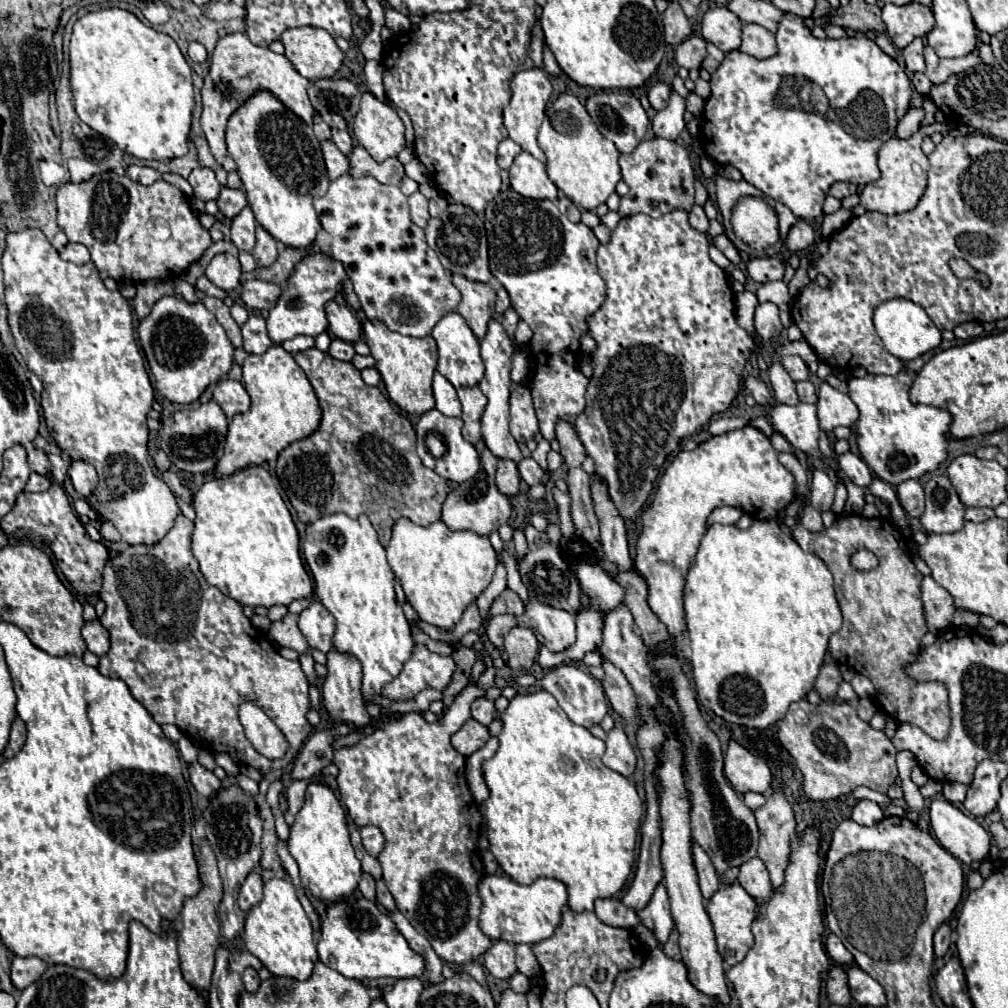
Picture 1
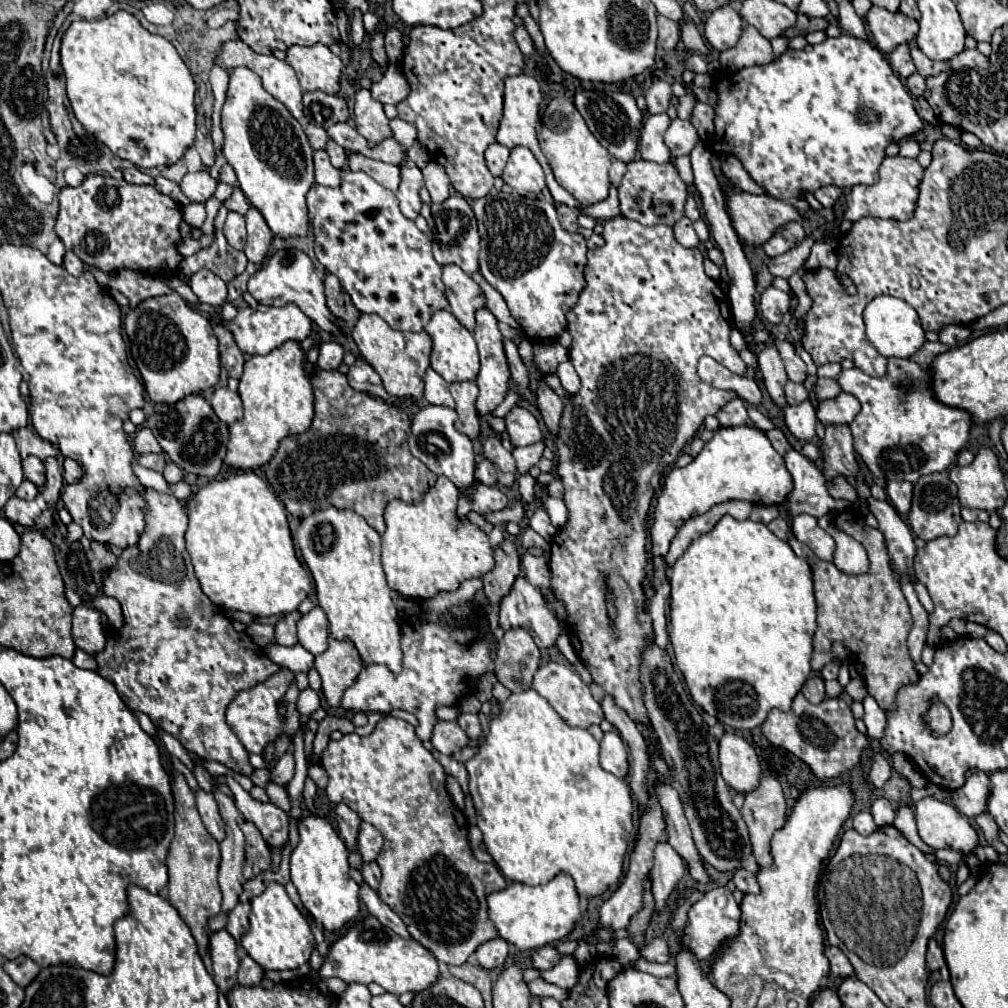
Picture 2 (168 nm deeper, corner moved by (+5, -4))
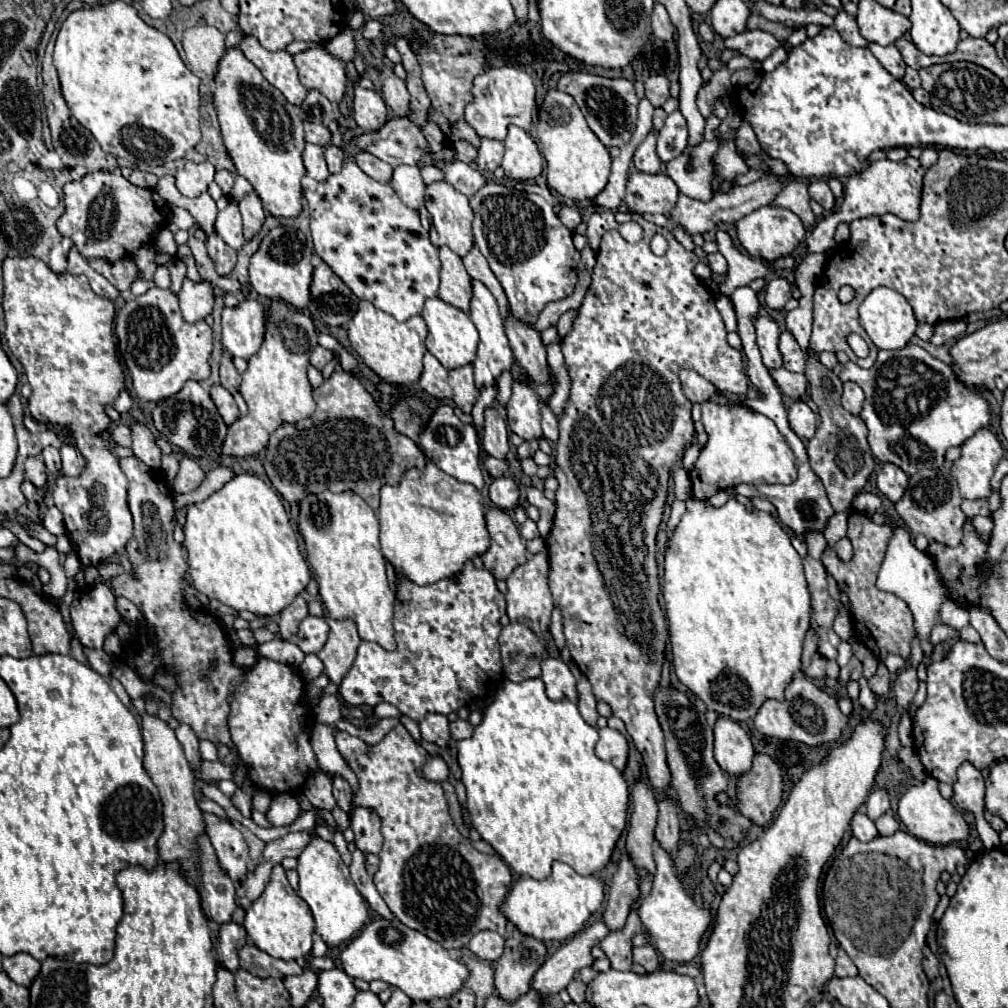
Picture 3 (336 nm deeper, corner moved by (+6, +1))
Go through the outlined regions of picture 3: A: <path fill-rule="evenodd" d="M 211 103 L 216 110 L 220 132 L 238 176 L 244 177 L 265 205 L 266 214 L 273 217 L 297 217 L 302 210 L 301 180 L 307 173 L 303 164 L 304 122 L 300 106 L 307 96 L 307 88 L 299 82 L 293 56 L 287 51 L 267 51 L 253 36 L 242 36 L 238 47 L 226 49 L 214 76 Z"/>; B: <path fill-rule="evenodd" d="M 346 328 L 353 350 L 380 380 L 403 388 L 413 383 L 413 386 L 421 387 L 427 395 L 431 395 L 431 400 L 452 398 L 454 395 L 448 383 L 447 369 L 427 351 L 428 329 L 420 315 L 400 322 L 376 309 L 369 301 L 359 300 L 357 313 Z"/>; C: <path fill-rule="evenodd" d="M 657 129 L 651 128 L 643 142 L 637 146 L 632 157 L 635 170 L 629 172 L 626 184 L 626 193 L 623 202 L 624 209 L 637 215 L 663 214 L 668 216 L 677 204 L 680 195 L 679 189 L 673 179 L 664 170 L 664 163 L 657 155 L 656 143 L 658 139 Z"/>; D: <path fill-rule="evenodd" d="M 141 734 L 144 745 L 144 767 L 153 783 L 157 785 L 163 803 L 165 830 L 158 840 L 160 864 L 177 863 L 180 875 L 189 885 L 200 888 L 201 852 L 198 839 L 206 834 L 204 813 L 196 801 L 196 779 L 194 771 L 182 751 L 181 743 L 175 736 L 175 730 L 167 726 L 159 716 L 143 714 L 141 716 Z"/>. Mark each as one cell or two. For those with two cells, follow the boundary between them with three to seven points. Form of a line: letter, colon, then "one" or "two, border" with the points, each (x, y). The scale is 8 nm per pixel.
A: two, border (238, 45), (242, 54), (262, 76), (292, 104), (299, 106)
B: two, border (427, 351), (422, 358), (423, 368), (416, 385)
C: two, border (635, 170), (638, 169), (644, 173), (656, 173), (663, 170)
D: one

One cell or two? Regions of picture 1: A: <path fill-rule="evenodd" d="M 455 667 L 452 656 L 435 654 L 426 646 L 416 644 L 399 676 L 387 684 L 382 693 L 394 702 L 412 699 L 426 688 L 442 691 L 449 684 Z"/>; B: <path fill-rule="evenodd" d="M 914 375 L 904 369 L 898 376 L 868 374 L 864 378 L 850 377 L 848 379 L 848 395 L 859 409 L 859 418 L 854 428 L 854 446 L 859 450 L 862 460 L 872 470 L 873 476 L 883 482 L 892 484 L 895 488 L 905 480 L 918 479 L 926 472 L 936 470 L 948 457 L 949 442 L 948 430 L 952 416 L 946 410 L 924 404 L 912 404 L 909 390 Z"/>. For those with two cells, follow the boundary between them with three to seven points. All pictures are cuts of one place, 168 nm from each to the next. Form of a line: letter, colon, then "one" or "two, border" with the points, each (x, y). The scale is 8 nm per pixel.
A: one
B: one

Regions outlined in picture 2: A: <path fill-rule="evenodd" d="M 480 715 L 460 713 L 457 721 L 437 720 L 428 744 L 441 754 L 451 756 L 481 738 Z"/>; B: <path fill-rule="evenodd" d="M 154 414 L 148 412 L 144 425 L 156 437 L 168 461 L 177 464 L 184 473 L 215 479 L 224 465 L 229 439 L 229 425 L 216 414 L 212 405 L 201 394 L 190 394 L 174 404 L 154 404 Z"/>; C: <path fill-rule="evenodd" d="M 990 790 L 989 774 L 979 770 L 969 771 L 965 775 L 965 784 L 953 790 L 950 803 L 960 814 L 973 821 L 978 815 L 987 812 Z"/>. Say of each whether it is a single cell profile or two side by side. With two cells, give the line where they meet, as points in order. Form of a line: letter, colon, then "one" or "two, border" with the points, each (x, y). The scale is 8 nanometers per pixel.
A: two, border (457, 721), (456, 723), (471, 742)
B: one
C: one

